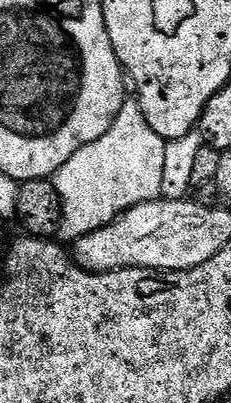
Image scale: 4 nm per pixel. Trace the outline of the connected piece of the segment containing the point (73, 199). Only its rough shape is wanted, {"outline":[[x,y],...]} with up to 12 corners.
{"outline":[[140,100],[52,178],[61,233],[161,197],[166,140]]}

